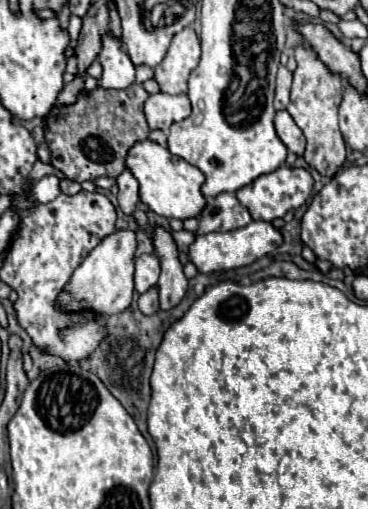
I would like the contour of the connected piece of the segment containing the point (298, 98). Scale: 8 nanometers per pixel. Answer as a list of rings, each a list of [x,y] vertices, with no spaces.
[[[305,46],[295,48],[295,60],[297,60],[297,70],[293,72],[291,104],[287,106],[287,112],[293,116],[295,124],[303,130],[307,138],[307,148],[303,154],[305,162],[311,168],[315,168],[321,176],[333,176],[345,166],[345,152],[347,152],[337,122],[337,110],[343,98],[343,82],[339,76],[333,76],[323,62],[317,60],[317,54],[313,50]]]

